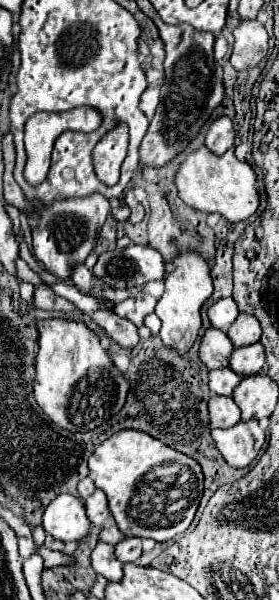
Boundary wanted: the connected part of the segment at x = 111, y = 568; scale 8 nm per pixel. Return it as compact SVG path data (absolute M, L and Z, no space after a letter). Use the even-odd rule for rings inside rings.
M97 543L91 553L91 567L97 575L103 575L107 581L119 581L123 577L123 563L119 563L113 555L113 545Z

